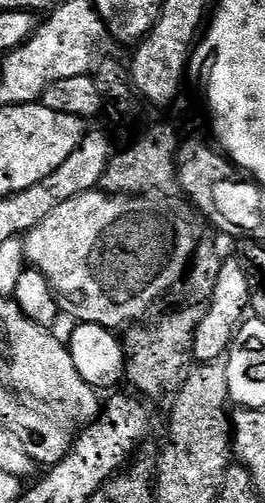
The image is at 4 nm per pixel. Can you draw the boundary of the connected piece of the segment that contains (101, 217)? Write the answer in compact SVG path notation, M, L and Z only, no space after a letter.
M92 190L90 192L79 193L75 197L63 201L44 221L26 233L22 237L23 254L26 263L32 268L36 268L40 274L49 282L49 286L55 291L55 298L59 302L60 313L72 316L72 321L80 324L96 324L102 328L112 330L123 330L136 322L142 321L143 316L158 300L163 300L175 287L184 283L189 272L189 265L195 258L195 251L201 242L199 236L199 216L196 205L186 199L178 198L171 194L108 194L103 190Z

